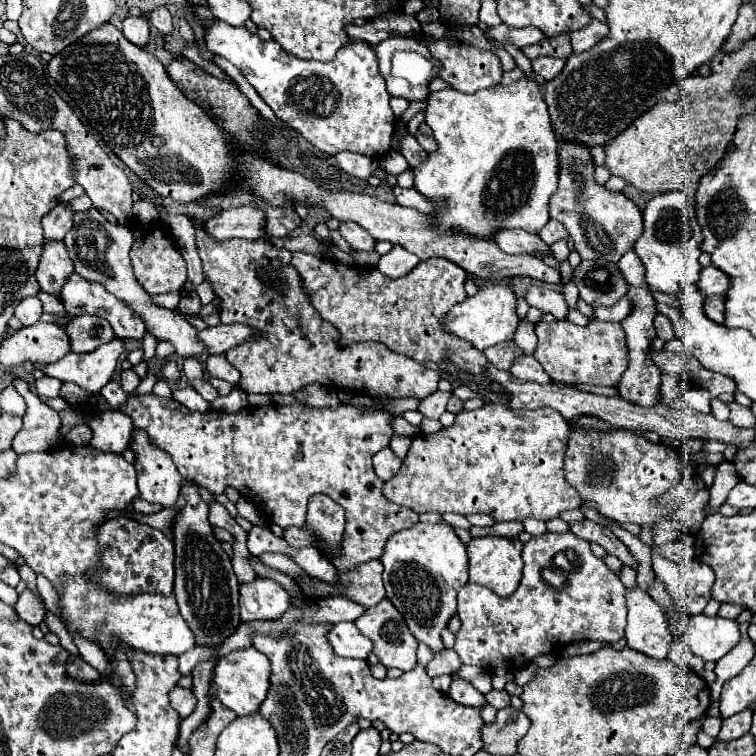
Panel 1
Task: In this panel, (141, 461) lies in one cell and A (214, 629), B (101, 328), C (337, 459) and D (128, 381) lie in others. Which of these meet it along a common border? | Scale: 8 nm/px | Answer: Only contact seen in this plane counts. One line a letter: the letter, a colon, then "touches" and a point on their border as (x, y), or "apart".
A: touches (180, 487)
B: apart
C: touches (162, 450)
D: apart

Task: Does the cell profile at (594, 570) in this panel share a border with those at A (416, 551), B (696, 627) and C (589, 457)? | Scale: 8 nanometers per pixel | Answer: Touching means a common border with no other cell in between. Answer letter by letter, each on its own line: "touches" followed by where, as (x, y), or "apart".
A: touches (456, 597)
B: apart
C: apart

